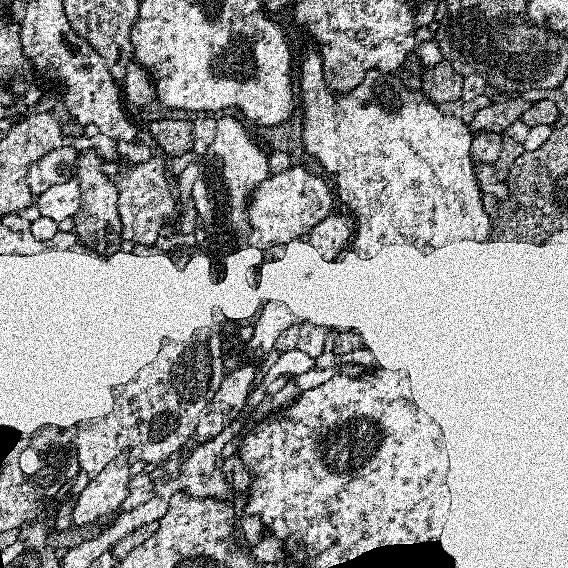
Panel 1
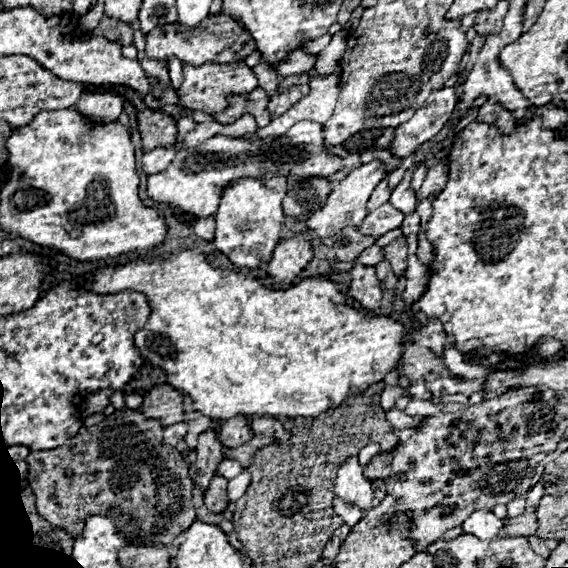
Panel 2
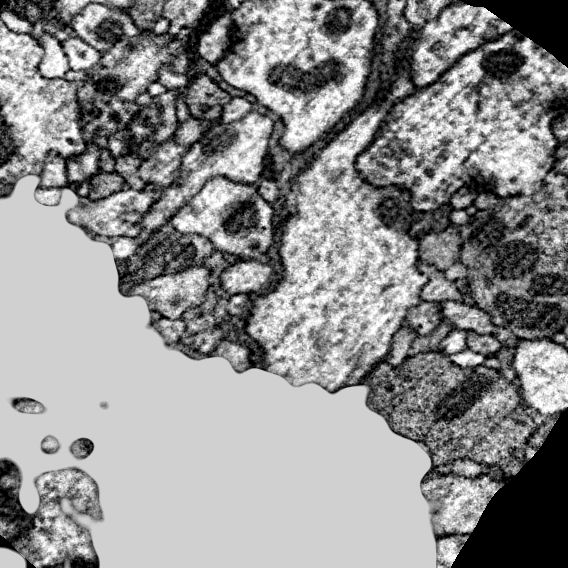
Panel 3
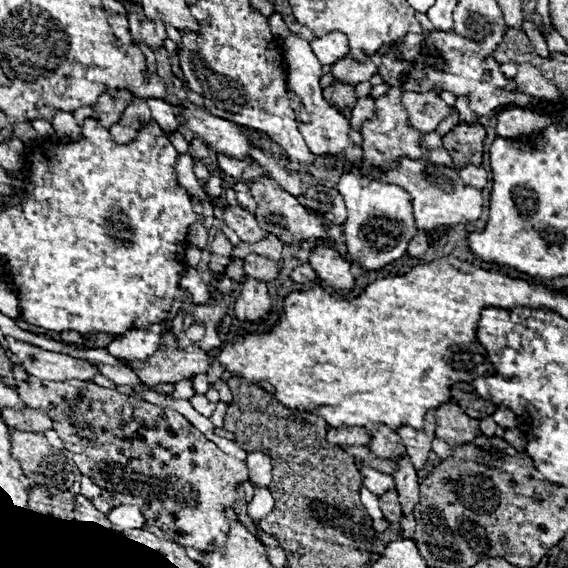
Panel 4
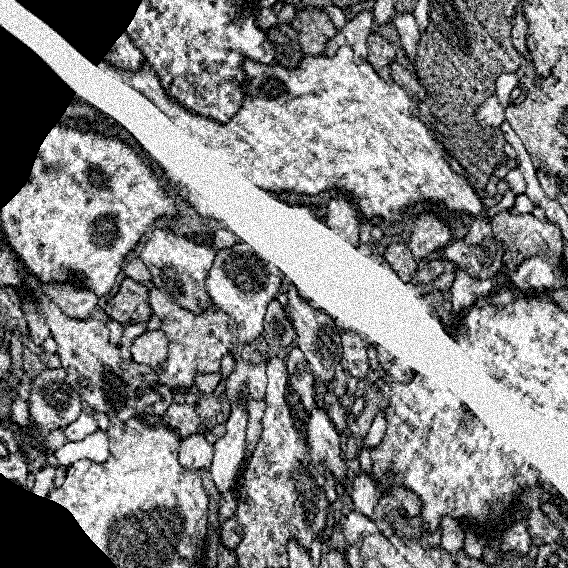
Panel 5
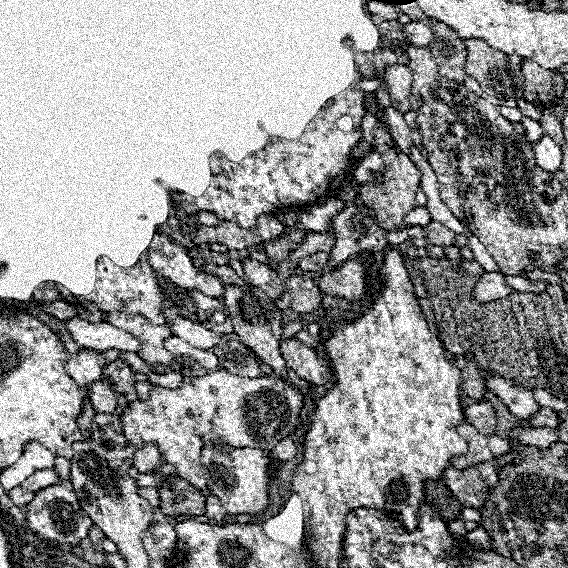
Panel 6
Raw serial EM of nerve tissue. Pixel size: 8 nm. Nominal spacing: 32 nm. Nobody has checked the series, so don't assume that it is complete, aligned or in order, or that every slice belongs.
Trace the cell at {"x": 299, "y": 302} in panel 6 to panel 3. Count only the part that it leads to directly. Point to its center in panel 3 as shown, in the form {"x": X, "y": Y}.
{"x": 204, "y": 342}

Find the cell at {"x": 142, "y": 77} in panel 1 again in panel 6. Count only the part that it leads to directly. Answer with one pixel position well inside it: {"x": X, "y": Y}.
{"x": 159, "y": 540}

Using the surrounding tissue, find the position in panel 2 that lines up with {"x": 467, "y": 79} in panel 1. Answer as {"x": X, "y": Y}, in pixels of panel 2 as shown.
{"x": 167, "y": 429}

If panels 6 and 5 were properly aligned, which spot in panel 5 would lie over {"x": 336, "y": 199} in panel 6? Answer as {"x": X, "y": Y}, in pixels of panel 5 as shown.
{"x": 490, "y": 291}

